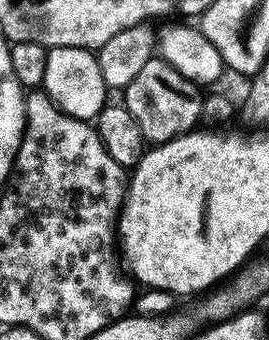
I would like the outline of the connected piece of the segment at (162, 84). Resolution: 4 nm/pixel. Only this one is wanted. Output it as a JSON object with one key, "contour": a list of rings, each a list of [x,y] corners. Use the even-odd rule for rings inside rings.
{"contour":[[[152,58],[140,66],[140,74],[136,74],[136,78],[132,78],[125,88],[125,108],[132,114],[143,141],[157,146],[191,131],[197,125],[194,123],[203,119],[204,96],[198,92],[201,92],[199,85],[184,78],[184,74],[177,72],[167,60]]]}

